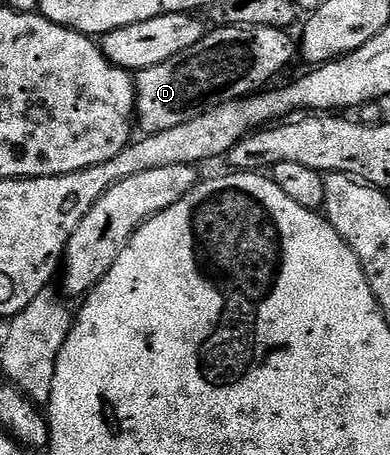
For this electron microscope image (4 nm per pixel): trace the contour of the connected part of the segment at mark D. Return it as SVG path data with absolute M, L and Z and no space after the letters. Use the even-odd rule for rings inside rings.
M215 27L204 32L203 38L193 43L189 51L181 51L173 59L157 63L157 67L138 70L134 74L134 120L138 128L140 125L144 134L169 131L169 127L189 123L189 119L197 119L197 115L221 103L249 97L270 86L274 82L271 80L297 57L297 41L291 35L277 27Z

